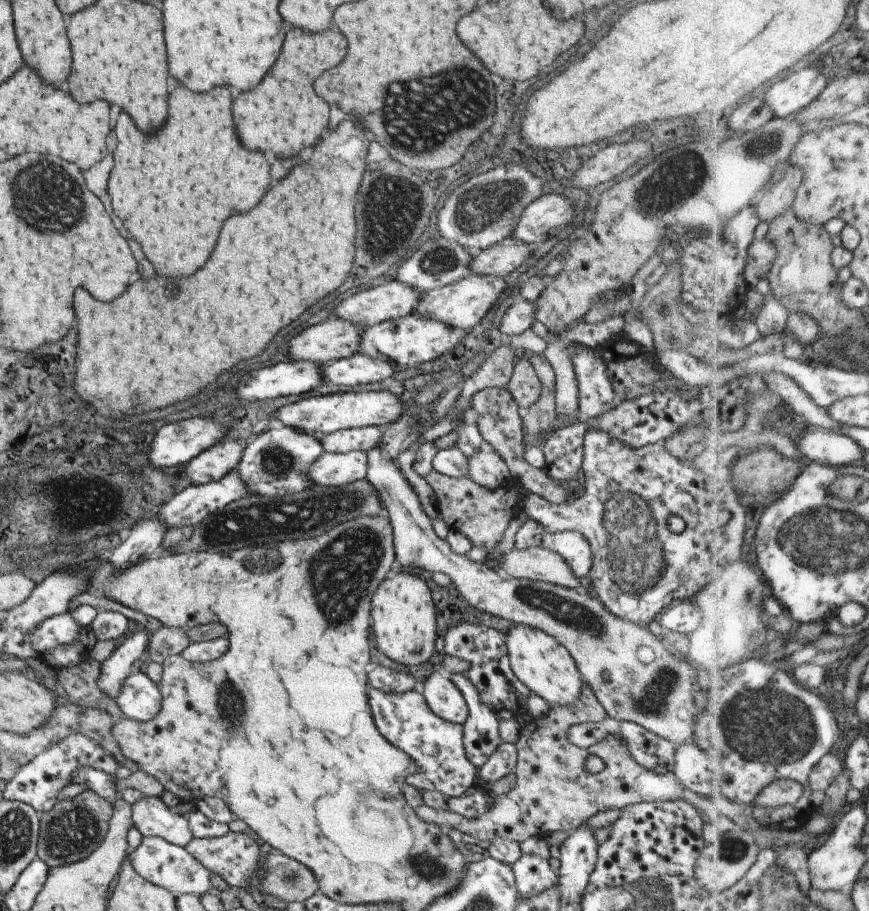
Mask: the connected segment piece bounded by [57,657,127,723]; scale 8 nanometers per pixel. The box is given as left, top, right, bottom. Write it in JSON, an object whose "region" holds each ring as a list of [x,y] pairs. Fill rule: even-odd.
{"region":[[[91,657],[69,668],[57,670],[57,680],[64,692],[64,700],[73,705],[98,708],[111,715],[113,721],[127,718],[114,699],[98,688],[101,664]]]}

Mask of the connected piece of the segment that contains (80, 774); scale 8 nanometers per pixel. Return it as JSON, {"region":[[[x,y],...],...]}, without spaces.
{"region":[[[80,766],[72,772],[70,782],[72,784],[84,784],[86,790],[98,794],[100,798],[108,800],[112,805],[116,798],[116,777],[106,774],[102,770],[96,770],[92,766]]]}

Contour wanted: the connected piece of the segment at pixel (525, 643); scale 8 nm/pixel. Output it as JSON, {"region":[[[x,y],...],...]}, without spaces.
{"region":[[[516,624],[506,634],[508,638],[505,644],[512,672],[531,694],[546,700],[550,707],[572,706],[580,698],[583,688],[580,672],[570,652],[553,636],[523,624]]]}

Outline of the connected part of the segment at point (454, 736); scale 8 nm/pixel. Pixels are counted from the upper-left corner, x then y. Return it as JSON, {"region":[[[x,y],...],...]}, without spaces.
{"region":[[[369,687],[367,696],[380,735],[420,766],[418,772],[406,778],[406,783],[420,792],[434,790],[453,799],[465,795],[468,788],[479,782],[478,768],[468,760],[463,746],[463,726],[438,718],[426,703],[421,689],[394,694]]]}

